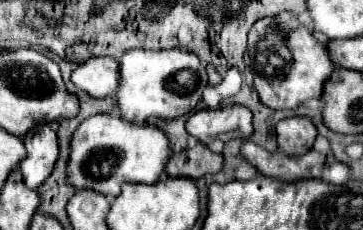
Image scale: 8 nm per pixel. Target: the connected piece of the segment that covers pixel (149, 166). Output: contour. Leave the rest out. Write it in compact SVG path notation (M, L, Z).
M93 115L89 119L85 119L75 135L73 135L73 143L71 143L71 157L67 163L67 177L71 179L71 185L75 185L77 189L93 189L111 197L117 197L121 191L121 185L127 181L133 183L155 183L161 175L165 175L165 167L171 159L171 141L167 137L167 133L159 127L153 127L149 123L135 123L135 121L127 121L121 119L119 115Z

